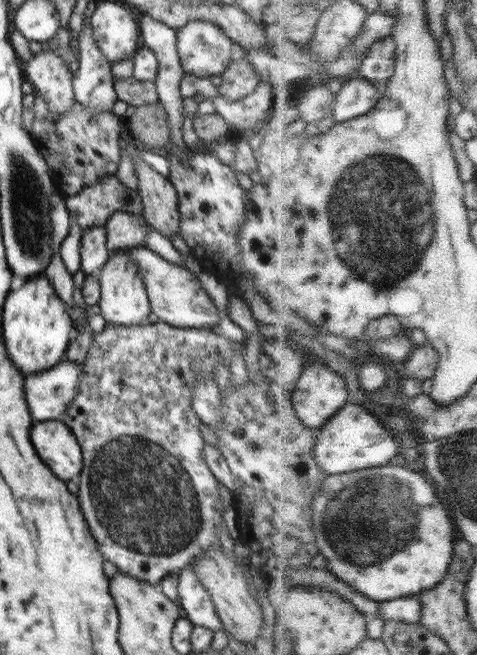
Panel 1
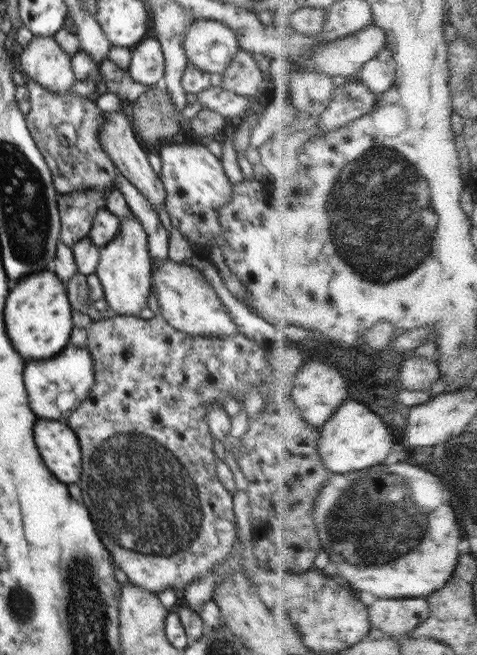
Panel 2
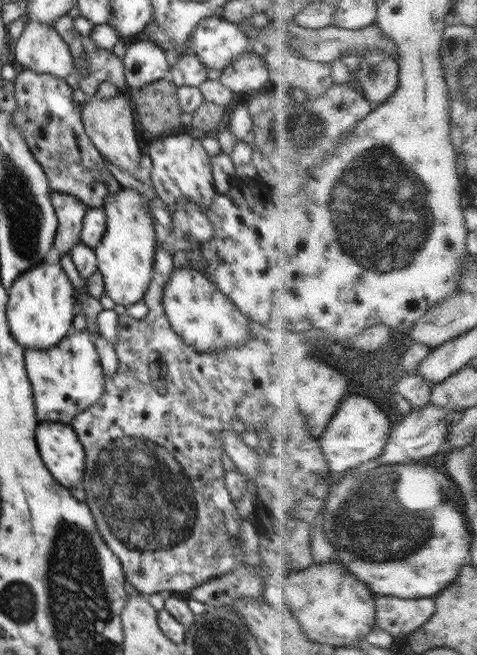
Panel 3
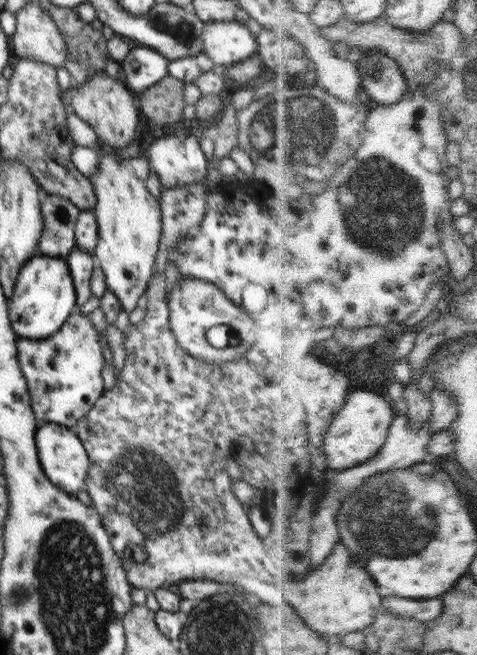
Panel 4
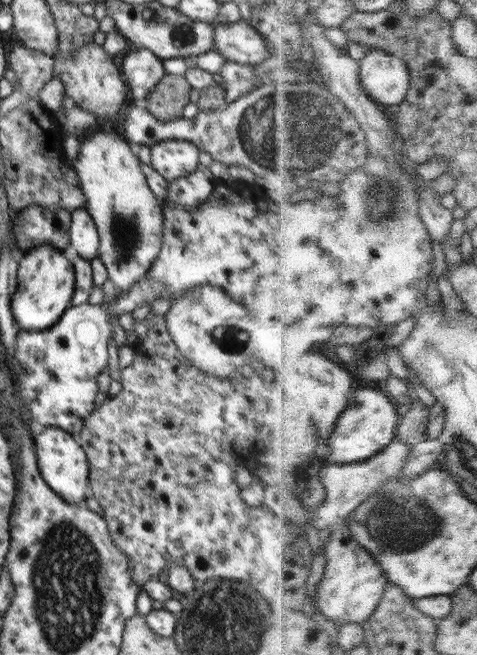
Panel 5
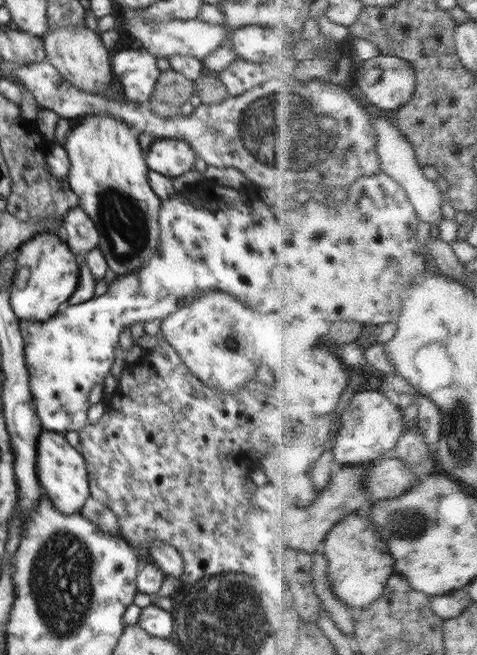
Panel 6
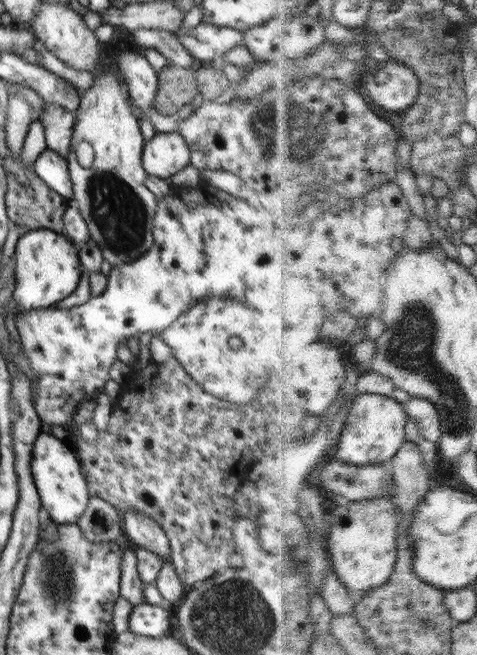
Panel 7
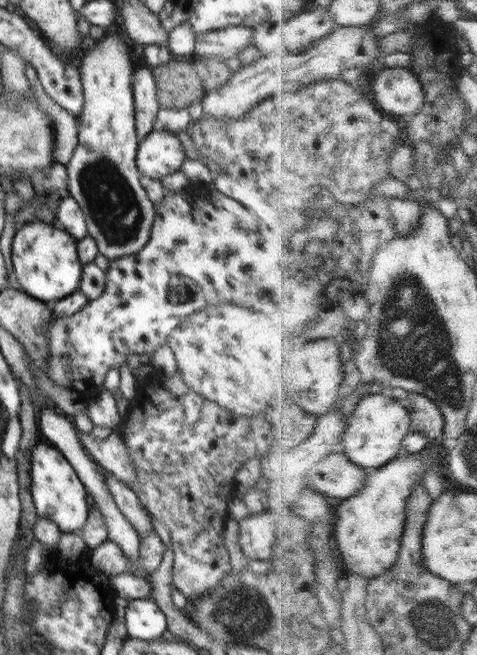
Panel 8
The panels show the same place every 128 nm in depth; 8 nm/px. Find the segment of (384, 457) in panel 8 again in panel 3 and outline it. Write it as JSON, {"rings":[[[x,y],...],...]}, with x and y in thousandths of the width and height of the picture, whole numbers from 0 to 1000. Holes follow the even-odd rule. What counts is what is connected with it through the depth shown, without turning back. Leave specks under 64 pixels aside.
{"rings":[[[767,605],[730,608],[704,632],[704,641],[696,641],[688,656],[671,669],[696,721],[713,727],[713,722],[751,715],[776,702],[797,702],[820,675],[824,655],[818,634],[801,627],[797,617]]]}

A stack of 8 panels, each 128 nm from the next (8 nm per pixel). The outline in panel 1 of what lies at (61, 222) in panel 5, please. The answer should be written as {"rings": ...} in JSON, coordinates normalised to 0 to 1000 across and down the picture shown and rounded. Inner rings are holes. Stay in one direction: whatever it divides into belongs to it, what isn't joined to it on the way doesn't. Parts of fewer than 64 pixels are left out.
{"rings":[[[245,267],[216,272],[212,278],[170,289],[164,296],[136,299],[138,315],[145,330],[155,331],[157,337],[170,345],[174,354],[197,344],[218,344],[235,330],[235,325],[252,321],[266,325],[287,325],[300,321],[300,305],[285,292],[270,289]]]}

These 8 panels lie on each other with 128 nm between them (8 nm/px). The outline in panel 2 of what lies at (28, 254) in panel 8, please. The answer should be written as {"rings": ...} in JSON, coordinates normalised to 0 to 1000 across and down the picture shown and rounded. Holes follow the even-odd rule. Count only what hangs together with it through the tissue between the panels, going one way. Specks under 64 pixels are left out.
{"rings":[[[103,411],[38,427],[34,438],[19,443],[6,470],[13,508],[52,554],[111,547],[145,525],[155,504],[149,473],[138,431]]]}

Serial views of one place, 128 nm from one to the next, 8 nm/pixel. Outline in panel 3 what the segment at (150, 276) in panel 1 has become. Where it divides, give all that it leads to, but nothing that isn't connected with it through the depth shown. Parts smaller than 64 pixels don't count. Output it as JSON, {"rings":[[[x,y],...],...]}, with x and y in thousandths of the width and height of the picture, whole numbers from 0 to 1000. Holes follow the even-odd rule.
{"rings":[[[394,405],[365,408],[356,417],[342,469],[361,504],[415,539],[478,537],[528,518],[526,489],[428,417]]]}

